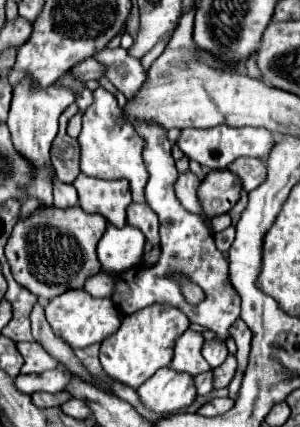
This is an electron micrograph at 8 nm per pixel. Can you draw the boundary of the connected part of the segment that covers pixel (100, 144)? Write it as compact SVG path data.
M104 88L94 90L94 104L84 112L84 122L78 142L82 148L82 158L80 158L80 168L86 176L94 178L106 178L106 180L116 180L116 178L126 178L130 182L132 198L134 202L144 202L144 186L148 180L148 170L142 160L142 138L136 134L126 120L120 118L120 106L114 98Z

